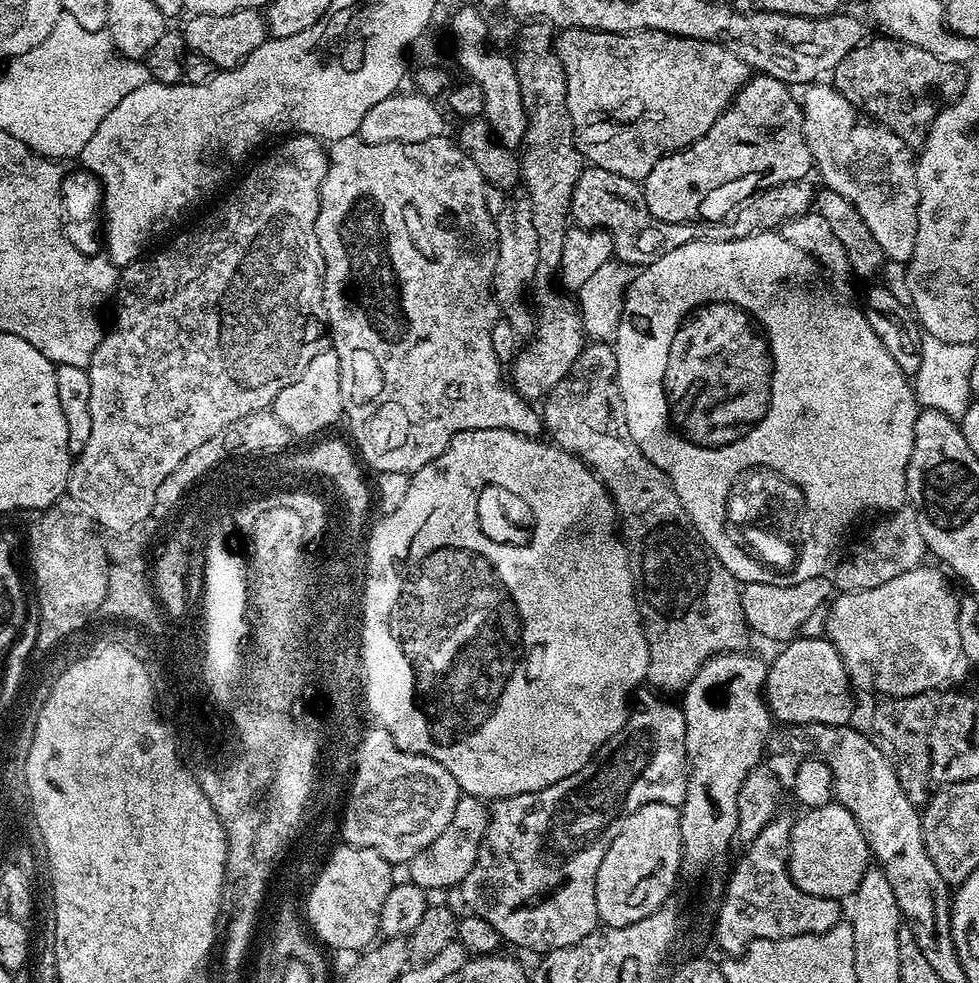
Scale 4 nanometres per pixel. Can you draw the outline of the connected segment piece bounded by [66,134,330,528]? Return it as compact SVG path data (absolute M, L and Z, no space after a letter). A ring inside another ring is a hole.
M292 134L280 142L276 152L262 157L213 212L206 213L193 228L178 233L165 248L157 252L149 251L133 264L123 265L119 273L116 317L113 320L111 317L110 327L87 366L90 378L90 438L72 461L66 489L67 495L91 510L97 525L132 528L142 523L148 515L153 515L156 512L158 486L162 486L162 482L166 482L166 478L174 474L178 466L182 466L188 454L198 450L202 442L210 442L214 434L224 431L235 420L241 420L246 414L265 411L276 395L286 390L290 382L298 382L298 378L306 374L306 366L310 366L310 362L314 362L314 358L325 351L330 329L324 309L324 255L316 227L322 182L328 173L328 154L325 145L314 136Z

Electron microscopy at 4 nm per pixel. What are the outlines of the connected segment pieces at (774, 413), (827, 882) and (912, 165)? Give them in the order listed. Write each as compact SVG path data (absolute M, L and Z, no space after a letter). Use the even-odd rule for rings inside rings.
M773 230L737 240L686 242L686 246L678 246L678 250L670 250L670 254L662 254L662 258L658 258L653 264L643 265L640 276L629 285L624 295L624 310L614 337L614 347L617 360L617 383L620 385L630 434L638 442L642 452L670 478L698 534L704 539L708 549L716 555L718 562L722 562L722 566L726 566L726 570L730 570L730 574L741 585L754 582L797 584L806 582L806 578L818 578L825 575L837 555L836 547L839 546L840 539L847 534L848 527L863 512L887 514L896 511L897 508L905 507L908 500L906 466L914 450L914 422L921 411L916 400L913 381L909 373L901 370L900 363L892 357L890 350L882 346L882 338L874 334L863 311L859 307L851 308L850 305L843 304L831 292L833 289L829 287L826 280L824 285L823 279L825 280L825 277L822 275L822 268L817 263L816 257L805 252L796 241ZM751 468L752 473L749 474L748 481L736 480L743 472L748 472ZM747 491L752 492L756 500L773 492L772 500L776 504L781 503L782 515L788 516L801 508L804 511L804 521L801 524L788 524L781 532L776 528L767 532L764 528L756 528L752 520L728 520L728 499L732 496L734 511L744 512L748 508Z
M829 802L817 808L807 809L801 820L797 819L792 826L792 836L788 840L788 872L792 880L806 894L814 894L818 898L830 898L840 902L856 895L862 878L870 867L868 842L859 828L854 814L837 802Z
M817 82L805 92L808 93L802 96L804 137L815 171L820 171L821 178L828 183L831 191L852 201L866 226L870 226L874 238L878 238L878 244L888 260L911 260L920 230L920 187L916 177L918 160L914 152L908 149L907 142L898 133L888 129L887 123L875 118L860 120L861 113L854 107L853 101L847 100L831 83Z

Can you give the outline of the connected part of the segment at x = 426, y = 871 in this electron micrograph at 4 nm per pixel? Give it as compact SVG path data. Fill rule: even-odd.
M461 795L458 806L454 810L454 818L450 818L446 830L442 830L442 834L438 834L438 838L434 838L430 846L418 850L418 854L414 854L414 858L407 861L407 879L425 890L431 888L445 890L463 884L466 874L470 874L478 858L478 850L488 829L489 819L489 805L481 797Z

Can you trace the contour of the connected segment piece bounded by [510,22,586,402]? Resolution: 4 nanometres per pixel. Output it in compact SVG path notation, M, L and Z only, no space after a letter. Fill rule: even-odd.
M528 22L525 24L528 25L521 30L520 37L516 40L516 52L514 51L516 73L518 74L518 82L522 90L522 98L525 104L530 106L528 133L524 136L522 145L520 170L523 185L528 186L529 193L527 192L527 195L532 202L532 209L534 210L534 227L538 229L538 258L543 271L539 273L538 283L534 288L534 304L538 309L536 331L532 333L527 343L521 347L520 355L510 365L510 384L525 400L540 402L547 397L548 393L554 390L554 386L558 386L558 382L562 382L567 378L574 366L574 362L578 362L578 358L586 347L583 314L580 312L579 303L573 297L571 300L568 297L571 295L567 291L561 290L559 287L556 289L552 285L555 280L557 283L557 273L561 271L564 262L564 243L566 242L566 234L570 227L572 195L576 189L580 173L586 167L586 161L576 144L574 122L570 118L570 110L566 102L566 70L558 51L557 41L554 39L553 25L547 22Z

